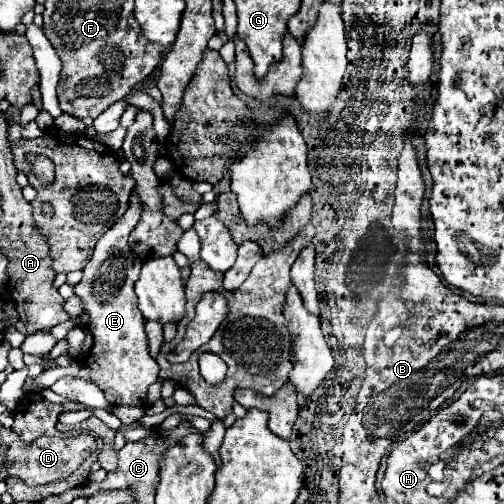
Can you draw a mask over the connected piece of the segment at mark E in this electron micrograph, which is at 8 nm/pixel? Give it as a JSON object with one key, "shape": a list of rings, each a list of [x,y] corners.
{"shape":[[[130,195],[130,207],[128,211],[122,215],[122,219],[108,229],[96,243],[94,247],[94,255],[88,261],[88,265],[84,267],[84,277],[82,281],[76,285],[76,295],[82,299],[83,312],[90,313],[90,321],[84,326],[86,337],[82,344],[77,361],[89,367],[92,370],[92,381],[104,391],[106,399],[110,405],[138,405],[138,407],[146,407],[146,391],[148,385],[152,385],[158,379],[158,363],[150,357],[148,351],[148,337],[144,333],[144,317],[140,313],[140,309],[136,307],[136,293],[134,293],[134,283],[138,279],[140,273],[140,259],[130,251],[128,247],[128,235],[130,231],[136,227],[138,219],[140,219],[140,201],[136,199],[136,195]]]}

